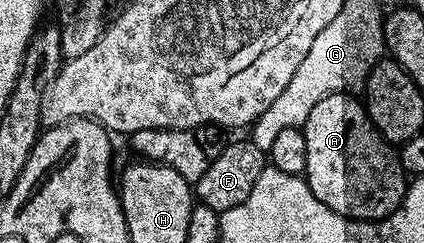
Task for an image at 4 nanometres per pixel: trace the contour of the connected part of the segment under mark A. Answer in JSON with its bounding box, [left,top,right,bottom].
[304,93,408,222]

